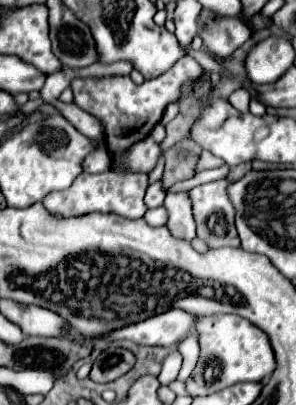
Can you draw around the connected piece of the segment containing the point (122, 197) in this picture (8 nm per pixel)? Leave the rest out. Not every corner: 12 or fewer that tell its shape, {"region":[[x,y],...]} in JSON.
{"region":[[82,173],[42,199],[48,213],[146,213],[148,173]]}

